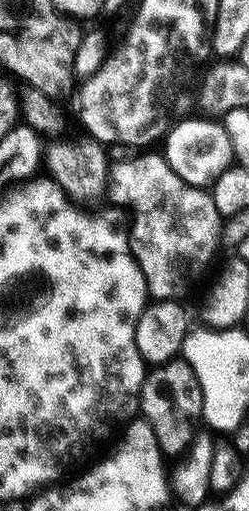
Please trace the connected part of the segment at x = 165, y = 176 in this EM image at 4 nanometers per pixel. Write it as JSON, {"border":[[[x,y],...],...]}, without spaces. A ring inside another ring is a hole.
{"border":[[[160,152],[157,153],[141,153],[138,157],[125,157],[122,161],[115,160],[108,166],[108,188],[107,197],[110,197],[117,205],[129,209],[129,213],[133,216],[133,222],[127,225],[127,236],[129,238],[129,246],[133,252],[133,257],[139,263],[139,271],[143,271],[143,279],[145,285],[149,289],[149,297],[158,301],[168,301],[170,299],[180,298],[181,292],[208,267],[216,255],[217,249],[221,245],[221,226],[223,218],[219,215],[219,211],[215,211],[215,199],[209,189],[200,189],[191,183],[183,183],[183,179],[179,179],[179,175],[175,175],[175,171],[171,171],[171,167],[167,163],[167,159]]]}

